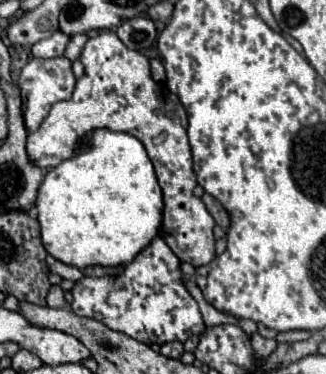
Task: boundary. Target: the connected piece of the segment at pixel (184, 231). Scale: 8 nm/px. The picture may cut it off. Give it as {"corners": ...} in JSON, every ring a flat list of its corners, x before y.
{"corners":[[100,31,98,37,88,39,80,61,84,63,86,73,78,79,72,99,56,103,40,129,28,135,26,151,30,161,42,171,56,167,74,153,78,137,96,127,134,135,144,143,164,193,160,237,180,261,190,263,192,267,210,263,216,257,212,233,214,217,208,213,202,199,194,195,194,185,198,183,194,183,192,151,186,139,186,111,182,103,178,103,174,93,170,95,164,85,158,85,150,77,148,57,130,51,114,31]]}

